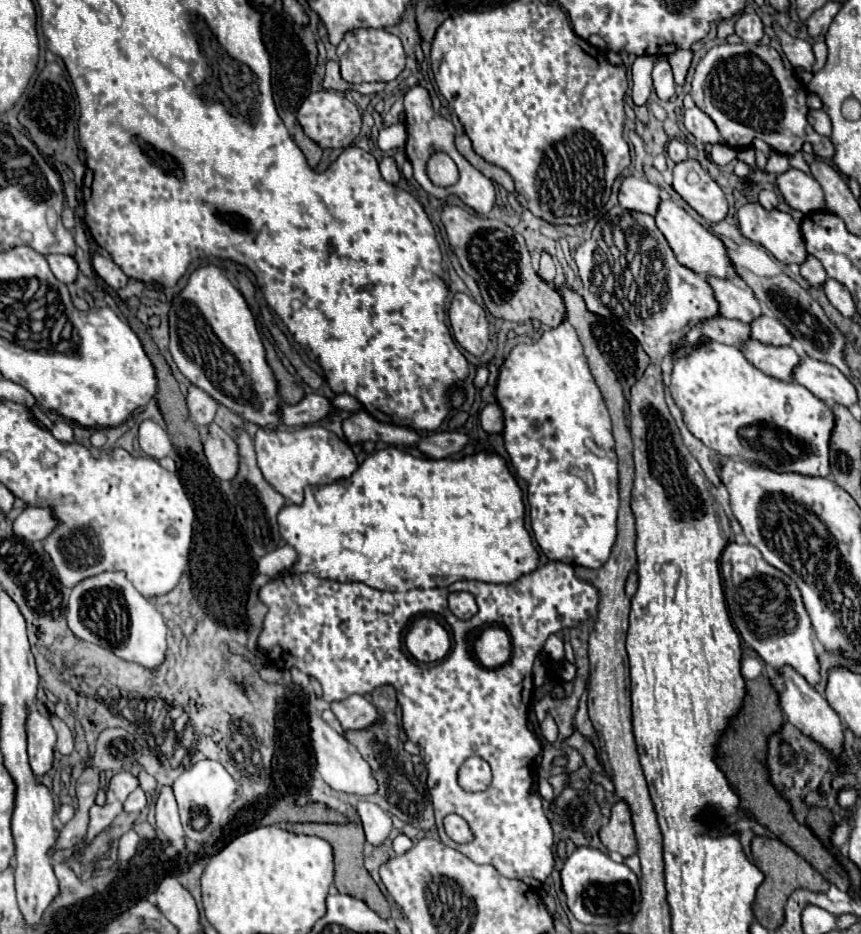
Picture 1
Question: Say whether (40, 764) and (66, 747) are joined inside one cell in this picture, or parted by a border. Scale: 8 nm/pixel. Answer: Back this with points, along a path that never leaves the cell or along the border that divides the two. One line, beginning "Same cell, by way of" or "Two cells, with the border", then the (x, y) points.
Two cells, with the border (37, 706), (38, 710), (50, 719), (51, 725), (54, 727), (57, 736), (57, 753)

